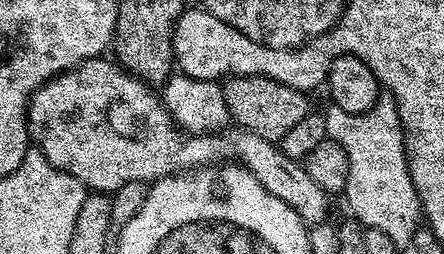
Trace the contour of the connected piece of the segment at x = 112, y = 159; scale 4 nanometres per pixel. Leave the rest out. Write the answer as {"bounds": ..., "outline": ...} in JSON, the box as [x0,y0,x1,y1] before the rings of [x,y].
{"bounds":[27,57,331,226],"outline":[[[108,57],[87,58],[75,68],[57,74],[50,82],[44,82],[29,98],[27,115],[29,140],[36,149],[47,156],[55,168],[75,176],[93,192],[112,192],[131,184],[131,180],[155,183],[182,172],[192,172],[214,164],[232,160],[240,164],[271,192],[279,196],[283,204],[295,208],[302,222],[312,226],[322,225],[329,214],[331,196],[311,176],[307,176],[304,165],[296,158],[289,158],[276,142],[268,142],[251,131],[240,128],[226,128],[220,132],[190,134],[182,131],[173,121],[165,103],[155,93],[154,87],[121,69],[116,61]]]}

